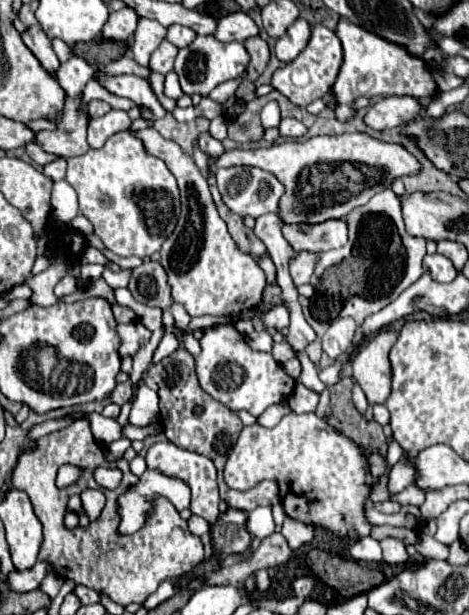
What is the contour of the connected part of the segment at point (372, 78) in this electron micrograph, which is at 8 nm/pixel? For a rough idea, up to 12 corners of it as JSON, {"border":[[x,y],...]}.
{"border":[[341,19],[339,121],[357,97],[439,89],[423,59]]}

